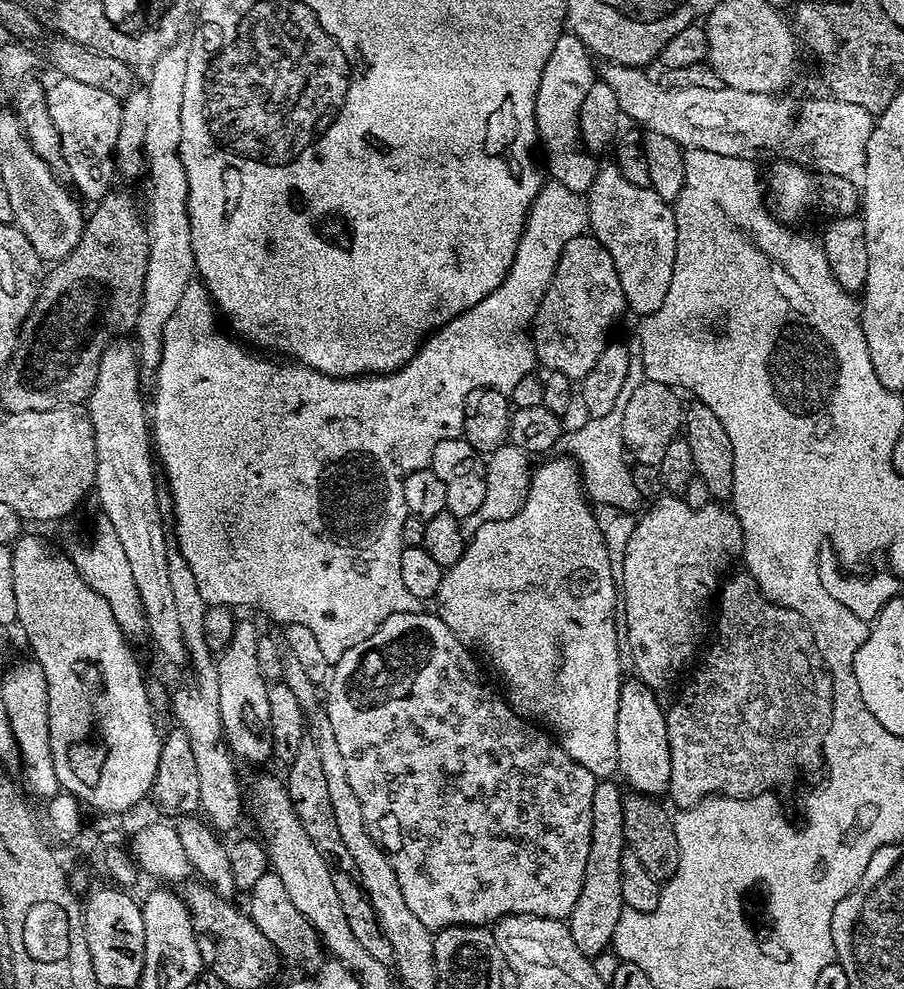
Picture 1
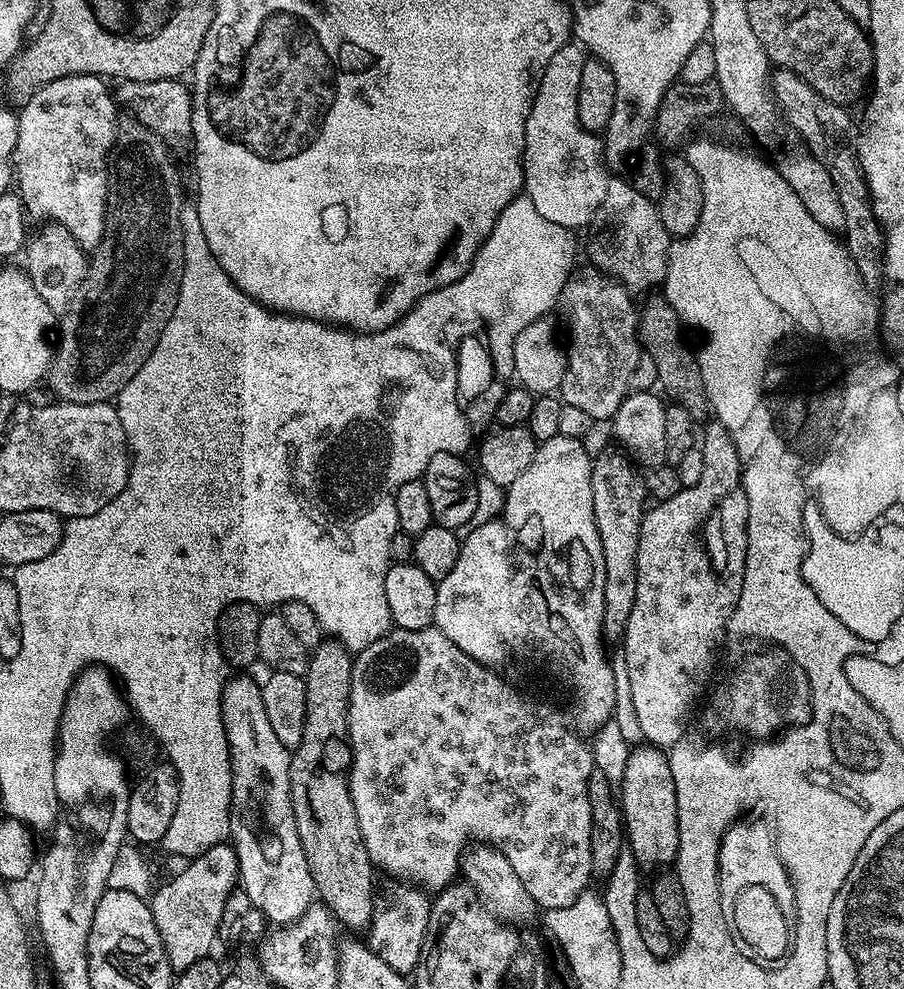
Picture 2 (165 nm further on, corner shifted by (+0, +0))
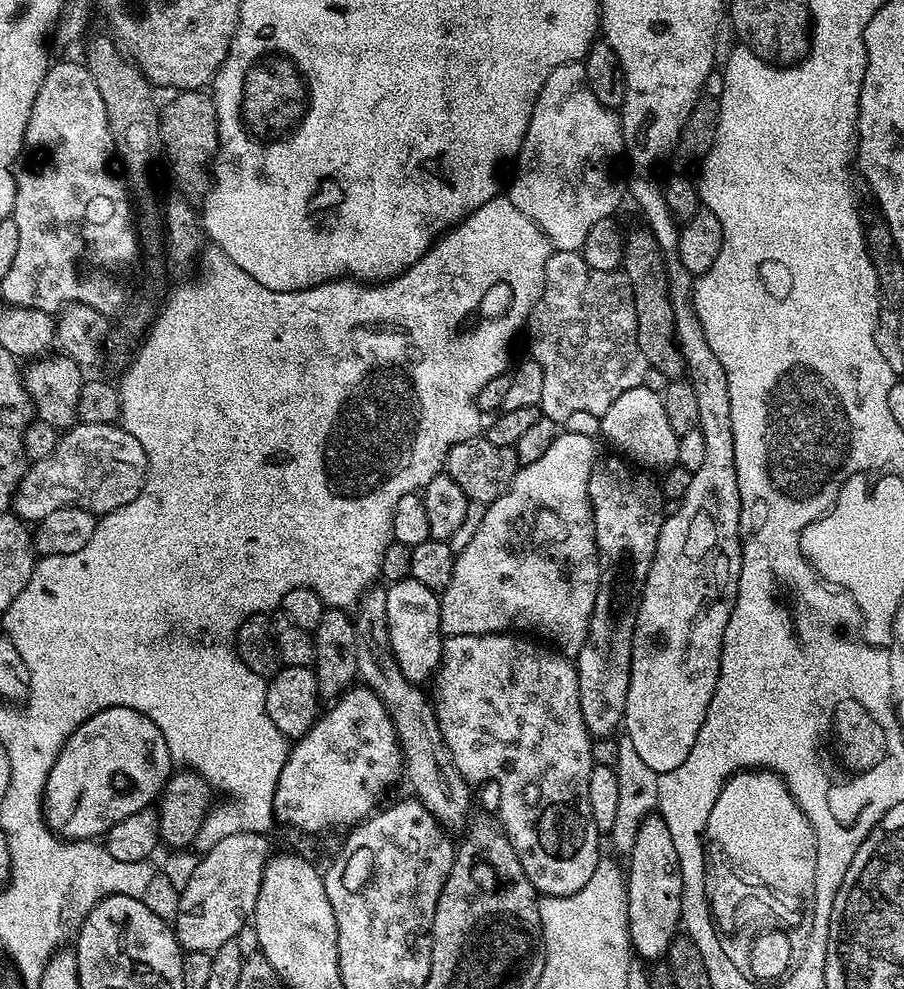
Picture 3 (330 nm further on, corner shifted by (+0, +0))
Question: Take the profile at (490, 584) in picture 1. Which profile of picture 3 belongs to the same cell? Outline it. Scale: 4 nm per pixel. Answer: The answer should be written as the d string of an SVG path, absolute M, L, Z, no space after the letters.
M561 431L554 438L554 442L550 442L546 454L542 454L542 458L538 458L538 462L523 465L512 480L511 488L485 507L482 526L478 526L478 534L474 534L474 538L471 538L464 550L456 553L454 578L450 578L450 586L446 586L446 590L440 596L440 631L444 633L445 637L461 636L462 634L490 634L491 632L508 634L513 630L529 628L530 631L537 632L537 634L532 633L537 637L545 636L545 638L540 638L545 641L553 640L553 642L548 642L555 645L559 651L569 658L574 658L580 653L580 647L584 644L584 639L588 633L588 623L594 610L596 592L600 588L600 573L602 571L602 561L600 553L596 550L596 535L592 525L592 507L588 497L588 475L592 469L592 463L598 459L596 444L595 439L585 435Z

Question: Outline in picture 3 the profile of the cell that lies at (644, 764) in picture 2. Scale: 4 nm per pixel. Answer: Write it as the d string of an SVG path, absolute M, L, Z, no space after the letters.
M651 814L641 823L641 828L638 830L637 837L634 838L634 846L627 860L628 936L632 940L632 951L641 961L656 962L667 957L670 942L677 936L678 929L682 924L680 919L682 870L678 866L678 854L674 850L674 838L670 838L670 830L666 830L666 822L660 815Z

